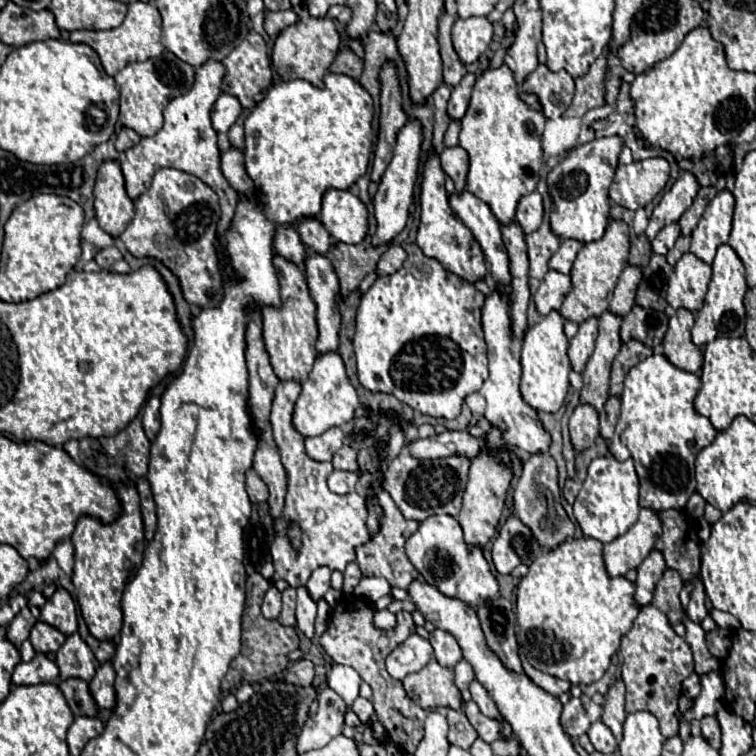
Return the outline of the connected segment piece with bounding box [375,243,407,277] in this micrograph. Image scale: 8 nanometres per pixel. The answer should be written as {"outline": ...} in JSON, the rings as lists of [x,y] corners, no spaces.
{"outline":[[[397,243],[389,245],[389,249],[381,255],[381,259],[379,259],[379,263],[377,263],[377,269],[375,269],[377,275],[379,275],[379,277],[385,277],[385,275],[395,273],[395,271],[403,265],[405,257],[407,257],[407,253],[403,251],[401,245],[397,245]]]}

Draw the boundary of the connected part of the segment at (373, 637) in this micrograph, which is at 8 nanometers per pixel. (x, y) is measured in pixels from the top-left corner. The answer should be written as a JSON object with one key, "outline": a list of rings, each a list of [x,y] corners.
{"outline":[[[343,597],[343,601],[339,601],[337,607],[333,609],[329,629],[321,635],[321,645],[325,647],[325,651],[331,655],[331,659],[335,663],[353,667],[361,675],[361,679],[365,683],[369,683],[371,689],[375,689],[373,705],[375,705],[375,713],[377,713],[379,721],[383,723],[383,727],[387,731],[387,739],[391,743],[395,743],[397,747],[403,747],[407,753],[413,753],[417,743],[419,743],[419,739],[421,739],[423,721],[429,715],[429,711],[417,707],[407,697],[402,682],[393,679],[387,673],[385,661],[377,659],[379,653],[385,655],[377,647],[377,639],[381,635],[383,635],[383,631],[379,627],[375,627],[373,619],[369,617],[369,603],[365,603],[365,601],[357,599],[357,597]]]}

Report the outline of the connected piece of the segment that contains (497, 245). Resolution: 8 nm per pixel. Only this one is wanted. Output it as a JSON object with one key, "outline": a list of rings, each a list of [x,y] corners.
{"outline":[[[469,191],[451,193],[449,205],[479,241],[487,261],[487,269],[495,283],[503,285],[503,289],[509,291],[511,275],[507,271],[507,253],[503,251],[501,229],[495,215],[491,215],[491,209],[481,199],[475,199],[475,195],[471,195]]]}

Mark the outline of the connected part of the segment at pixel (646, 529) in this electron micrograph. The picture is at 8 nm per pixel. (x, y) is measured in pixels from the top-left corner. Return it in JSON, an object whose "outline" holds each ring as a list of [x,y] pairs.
{"outline":[[[641,509],[637,523],[621,537],[605,545],[603,557],[607,573],[611,577],[625,575],[629,569],[641,565],[641,561],[651,553],[655,541],[661,535],[661,519],[655,509]]]}

